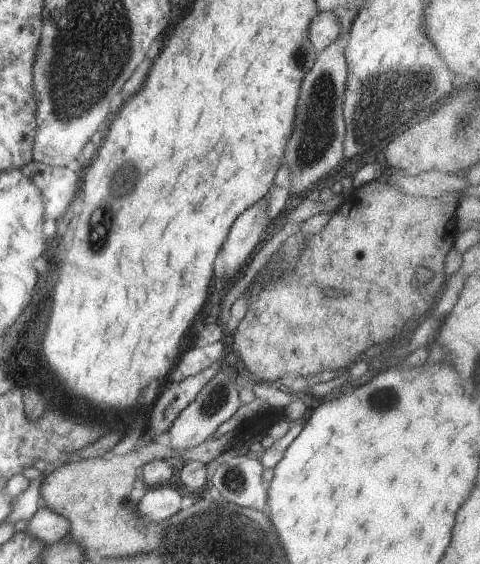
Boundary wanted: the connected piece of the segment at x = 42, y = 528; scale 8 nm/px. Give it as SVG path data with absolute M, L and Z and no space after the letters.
M42 506L26 524L25 532L44 544L54 544L70 532L70 522L52 509Z

